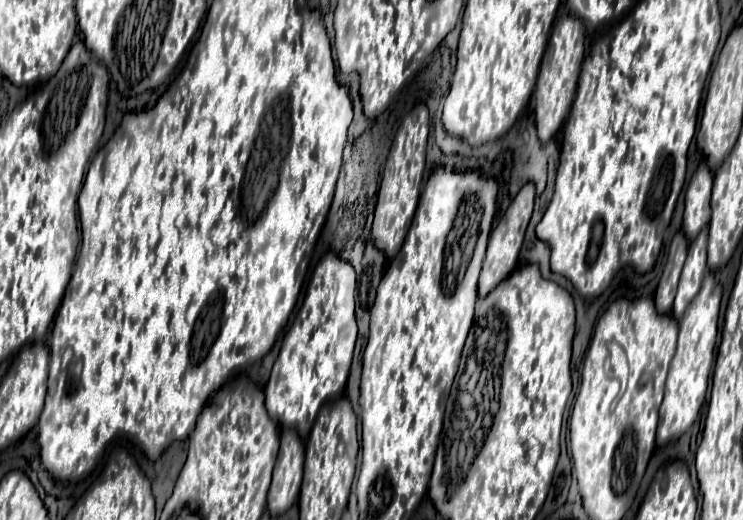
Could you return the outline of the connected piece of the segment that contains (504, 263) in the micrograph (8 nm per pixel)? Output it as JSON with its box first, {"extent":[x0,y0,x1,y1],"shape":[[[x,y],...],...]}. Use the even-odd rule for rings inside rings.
{"extent":[478,181,534,297],"shape":[[[530,181],[518,191],[518,195],[512,199],[510,207],[506,209],[504,217],[498,221],[498,225],[490,233],[488,251],[486,251],[484,267],[482,267],[480,283],[478,283],[480,297],[486,297],[502,279],[506,279],[514,271],[516,261],[518,261],[518,253],[520,253],[520,247],[522,247],[522,241],[524,241],[524,231],[526,231],[530,215],[532,215],[532,205],[534,205],[534,183]]]}

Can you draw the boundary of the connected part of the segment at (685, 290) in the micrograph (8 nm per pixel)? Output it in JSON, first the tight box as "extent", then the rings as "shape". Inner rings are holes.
{"extent":[672,227,708,319],"shape":[[[704,227],[688,247],[688,257],[686,257],[686,263],[684,263],[684,269],[680,275],[674,309],[672,309],[672,315],[676,319],[682,317],[688,303],[700,291],[700,283],[706,273],[706,243],[708,243],[708,227]]]}

